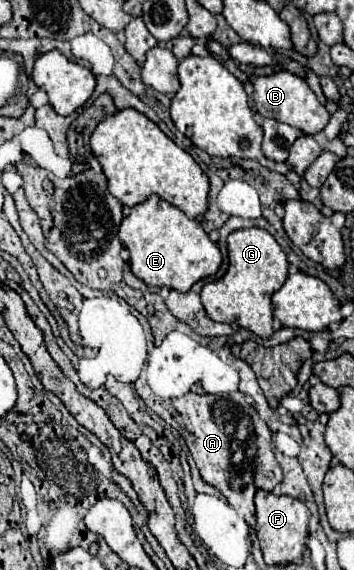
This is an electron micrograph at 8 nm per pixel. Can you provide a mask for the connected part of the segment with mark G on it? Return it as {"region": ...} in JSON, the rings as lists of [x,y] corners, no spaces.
{"region":[[[234,230],[228,236],[228,262],[226,274],[214,282],[204,284],[200,292],[208,316],[216,322],[244,326],[260,338],[270,338],[274,334],[270,296],[284,284],[288,276],[288,260],[284,250],[266,230]]]}

